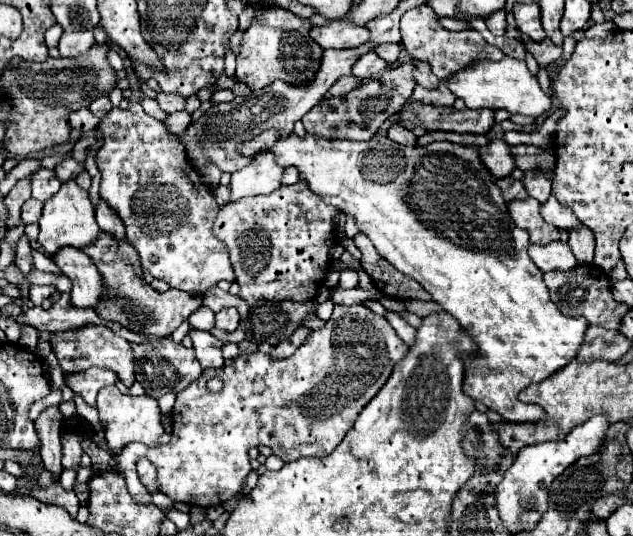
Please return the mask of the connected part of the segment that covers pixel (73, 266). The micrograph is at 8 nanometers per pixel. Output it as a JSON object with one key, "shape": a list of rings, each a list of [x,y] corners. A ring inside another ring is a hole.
{"shape":[[[64,247],[54,257],[54,263],[60,271],[72,281],[72,303],[76,307],[96,307],[106,299],[106,285],[102,283],[100,271],[94,267],[94,261],[86,257],[84,251]]]}

